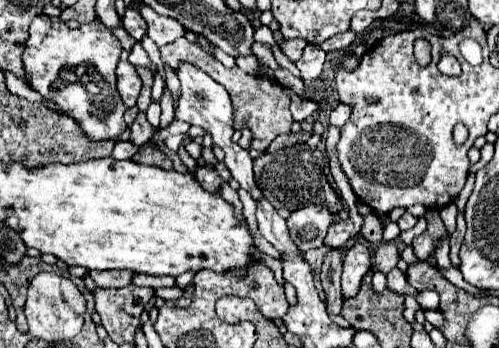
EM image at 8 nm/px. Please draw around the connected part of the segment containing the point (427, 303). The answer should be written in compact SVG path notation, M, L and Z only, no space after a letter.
M424 290L424 292L420 292L418 294L418 300L420 300L420 306L422 306L422 310L436 310L438 308L438 302L440 302L440 298L438 298L438 294L434 292L434 290Z

